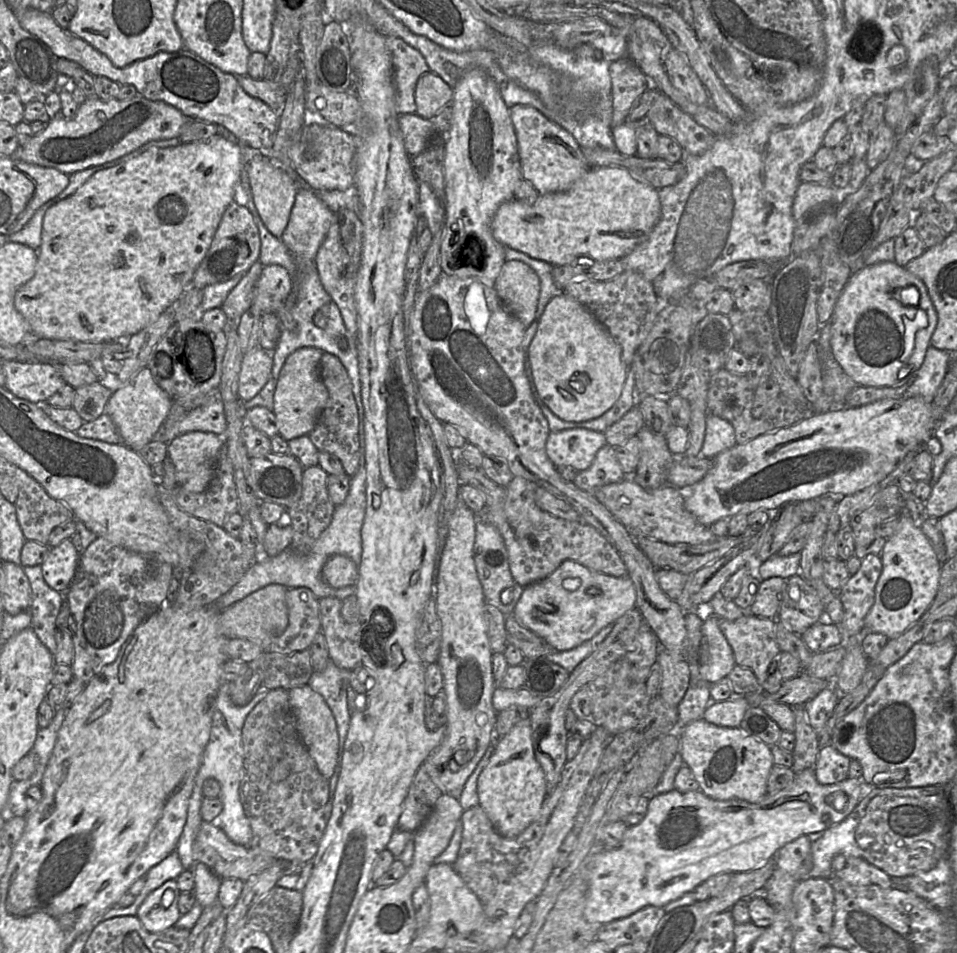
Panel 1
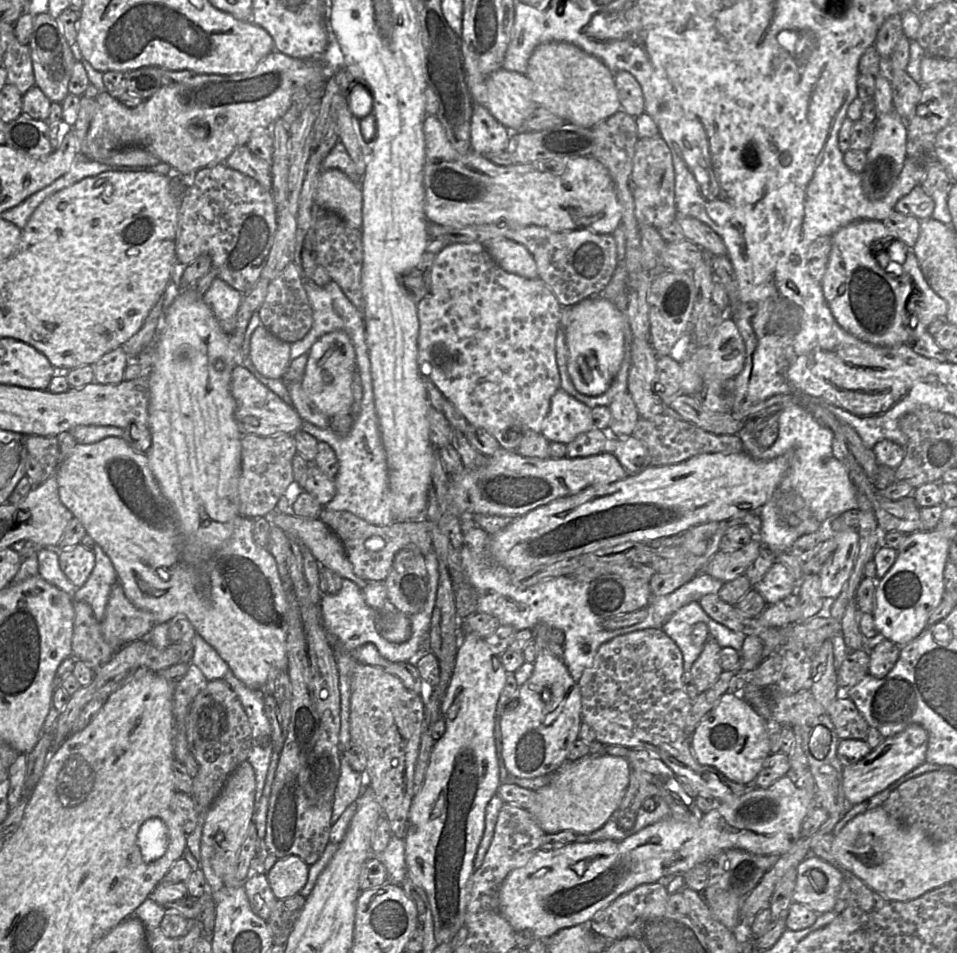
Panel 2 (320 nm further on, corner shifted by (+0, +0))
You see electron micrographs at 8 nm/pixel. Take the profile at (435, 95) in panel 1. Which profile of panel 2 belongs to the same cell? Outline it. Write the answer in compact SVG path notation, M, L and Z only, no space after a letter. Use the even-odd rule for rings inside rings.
M426 114L423 131L424 212L428 222L461 228L505 221L510 226L536 225L554 232L587 229L599 234L613 234L616 228L622 225L623 207L618 200L611 175L592 155L501 166L493 163L486 155L472 150L464 154L459 153L449 142L441 122L434 115Z

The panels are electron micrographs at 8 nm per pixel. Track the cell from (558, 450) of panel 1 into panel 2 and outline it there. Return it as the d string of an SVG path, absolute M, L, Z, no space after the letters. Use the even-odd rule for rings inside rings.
M559 388L553 395L542 434L549 442L565 445L593 429L591 408Z

